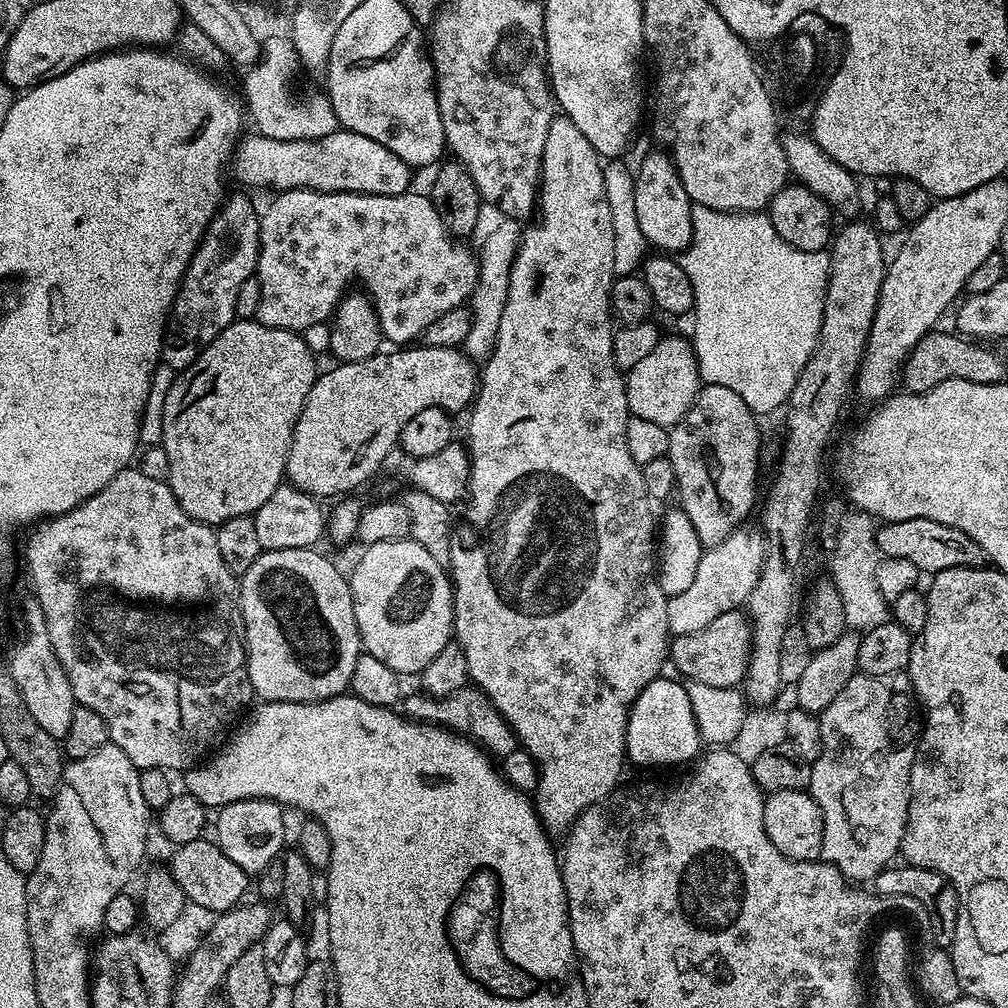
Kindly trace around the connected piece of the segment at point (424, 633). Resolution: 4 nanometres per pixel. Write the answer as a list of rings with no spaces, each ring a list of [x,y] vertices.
[[[414,539],[395,540],[394,542],[378,542],[377,544],[367,545],[363,549],[364,553],[360,556],[360,561],[356,564],[356,569],[350,572],[350,583],[352,586],[352,601],[354,602],[354,618],[358,622],[358,634],[363,651],[369,656],[386,662],[390,670],[401,674],[407,672],[423,673],[424,667],[438,655],[438,650],[446,647],[454,636],[454,621],[452,619],[452,582],[445,565],[434,562],[434,558],[427,552],[426,546],[418,546]]]

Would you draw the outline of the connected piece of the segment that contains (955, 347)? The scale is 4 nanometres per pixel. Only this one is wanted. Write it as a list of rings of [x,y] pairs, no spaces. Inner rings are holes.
[[[933,330],[926,333],[904,361],[902,384],[907,391],[925,392],[938,386],[938,382],[946,382],[950,378],[966,378],[970,382],[983,384],[999,384],[1005,379],[1004,360],[988,349],[991,347],[975,339],[965,338],[952,330],[940,331]]]

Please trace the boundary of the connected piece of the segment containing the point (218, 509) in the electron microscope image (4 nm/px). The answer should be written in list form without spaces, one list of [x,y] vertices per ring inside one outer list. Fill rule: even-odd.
[[[237,318],[230,326],[226,326],[226,330],[222,330],[222,334],[218,334],[218,338],[214,338],[214,342],[210,342],[200,350],[198,358],[189,368],[177,371],[176,380],[170,386],[166,394],[166,402],[162,406],[162,434],[164,435],[162,446],[166,450],[166,455],[170,457],[170,474],[166,483],[172,488],[174,498],[178,498],[182,510],[190,514],[190,518],[215,526],[226,522],[226,518],[252,516],[266,502],[266,498],[270,498],[270,494],[274,494],[274,490],[280,487],[286,476],[284,467],[290,454],[296,423],[318,375],[316,360],[317,357],[308,349],[301,333],[271,328],[255,318],[250,320]]]

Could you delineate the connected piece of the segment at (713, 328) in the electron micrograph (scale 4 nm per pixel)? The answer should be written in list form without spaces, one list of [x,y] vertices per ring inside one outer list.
[[[696,206],[692,209],[692,242],[684,249],[678,263],[690,278],[690,286],[694,290],[694,315],[691,317],[693,320],[690,339],[692,349],[696,351],[701,381],[704,384],[717,384],[734,390],[734,394],[738,394],[738,398],[742,398],[742,402],[746,402],[746,406],[750,406],[750,410],[757,414],[772,412],[775,408],[783,409],[794,390],[794,382],[798,382],[798,374],[802,374],[802,370],[814,350],[816,339],[820,333],[824,295],[828,289],[828,271],[832,265],[829,253],[827,251],[807,252],[790,246],[773,226],[771,215],[765,214],[763,211],[719,212],[713,208]]]

